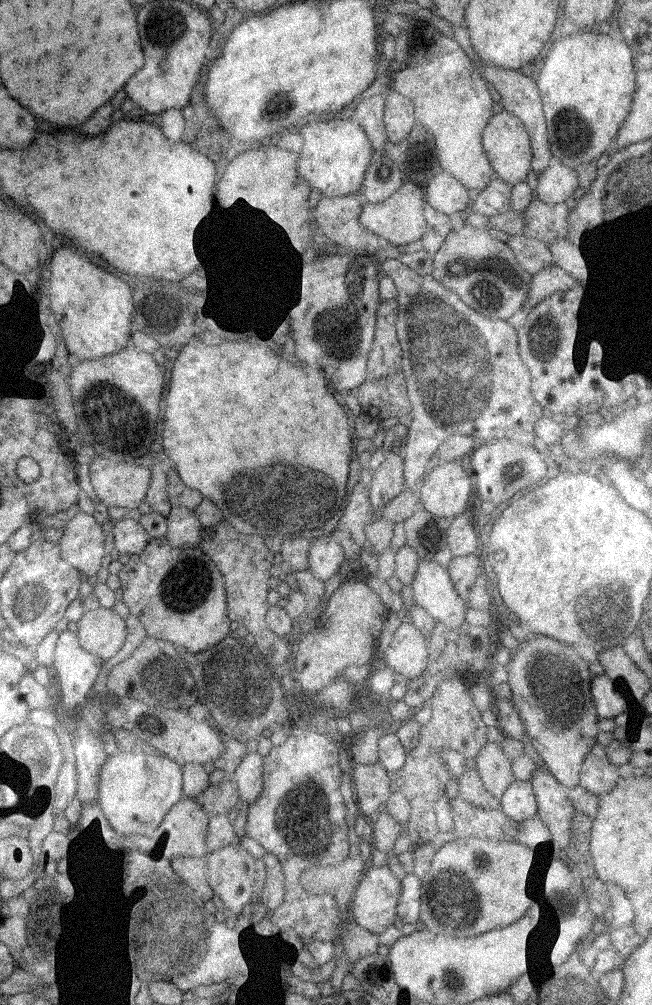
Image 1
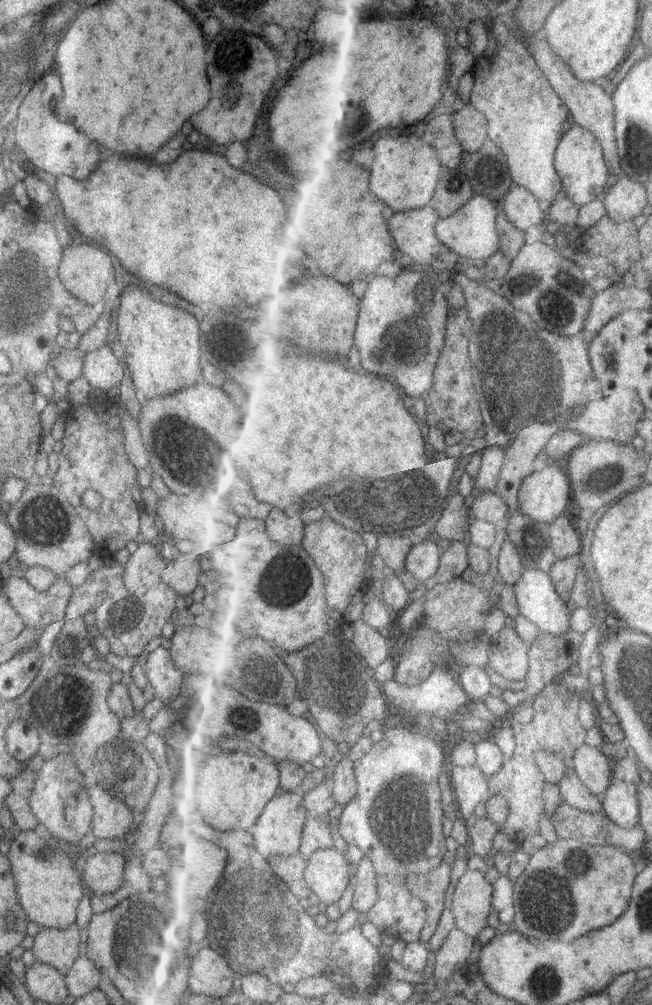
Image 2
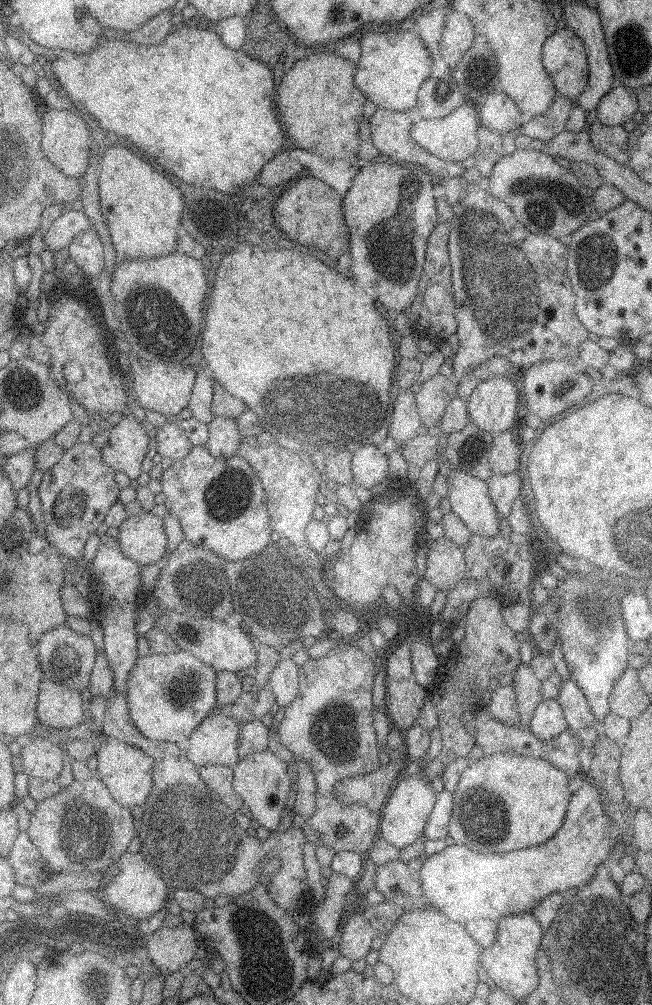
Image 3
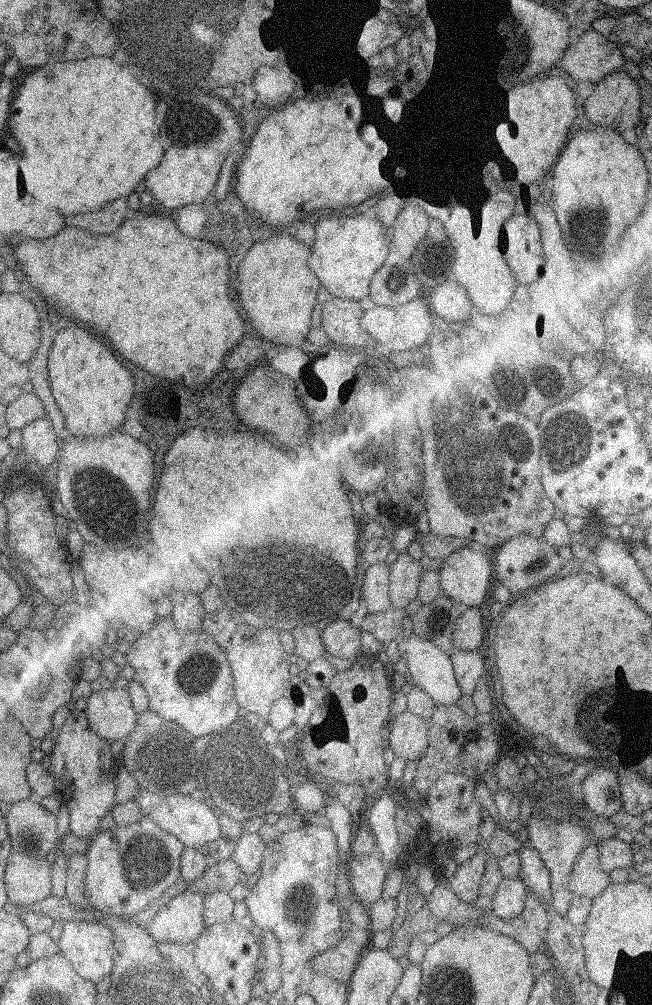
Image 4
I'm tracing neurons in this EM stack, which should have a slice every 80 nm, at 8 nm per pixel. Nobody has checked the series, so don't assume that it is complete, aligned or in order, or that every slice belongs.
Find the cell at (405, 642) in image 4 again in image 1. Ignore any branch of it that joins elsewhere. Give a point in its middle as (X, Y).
(432, 589)

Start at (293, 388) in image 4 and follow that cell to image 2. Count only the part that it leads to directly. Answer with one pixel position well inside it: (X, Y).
(319, 315)

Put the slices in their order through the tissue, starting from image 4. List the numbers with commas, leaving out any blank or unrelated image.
4, 3, 1, 2

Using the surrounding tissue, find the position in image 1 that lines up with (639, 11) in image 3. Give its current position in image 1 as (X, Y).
(580, 87)

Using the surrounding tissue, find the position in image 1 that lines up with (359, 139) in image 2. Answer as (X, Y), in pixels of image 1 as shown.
(286, 127)

